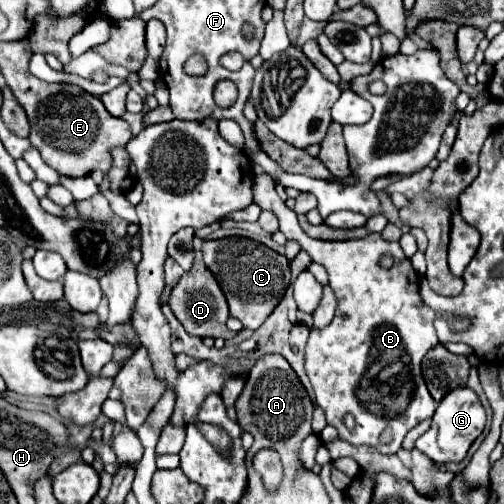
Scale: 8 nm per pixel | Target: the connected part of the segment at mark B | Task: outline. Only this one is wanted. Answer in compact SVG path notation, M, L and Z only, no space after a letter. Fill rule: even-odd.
M269 174L255 176L253 180L253 198L255 204L259 204L261 210L269 210L279 220L279 230L285 234L287 240L299 242L301 250L305 250L313 262L321 264L329 274L329 286L335 292L337 298L337 310L333 320L323 328L311 328L307 348L305 348L305 370L311 380L311 386L315 390L317 406L323 408L327 416L327 424L335 426L339 432L339 438L353 444L353 446L373 446L381 454L395 454L405 438L405 434L415 428L419 422L433 416L437 404L431 398L423 374L421 374L421 358L429 348L439 344L433 320L435 310L425 306L425 302L419 296L419 274L411 266L409 258L403 254L399 242L387 242L381 238L381 234L367 234L361 240L345 240L345 242L325 242L309 238L291 208L285 206L285 202L277 196L275 184ZM389 254L393 256L393 266L383 268L381 258ZM353 414L355 418L355 432L349 432L343 426L343 416ZM385 428L393 428L393 442L381 444L379 434Z

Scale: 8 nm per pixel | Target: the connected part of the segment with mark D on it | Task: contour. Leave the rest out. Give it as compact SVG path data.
M197 236L193 239L193 248L195 248L195 264L189 272L183 274L181 282L177 284L177 288L171 291L171 298L169 298L169 306L173 310L173 314L177 316L177 320L185 326L187 334L191 336L211 336L211 338L223 338L223 340L231 340L235 338L239 332L231 332L225 326L225 320L229 316L229 312L223 312L223 292L217 284L217 280L213 278L213 274L207 270L207 266L203 261L203 254L201 251L203 240Z

